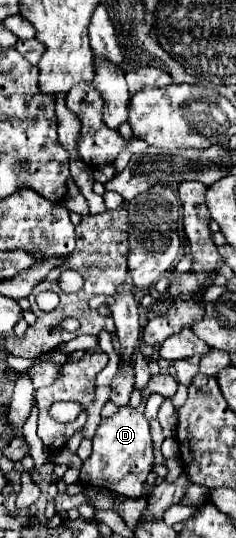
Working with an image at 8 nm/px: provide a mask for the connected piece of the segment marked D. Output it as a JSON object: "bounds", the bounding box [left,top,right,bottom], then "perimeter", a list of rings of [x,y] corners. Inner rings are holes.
{"bounds":[81,405,153,497],"perimeter":[[[143,405],[137,409],[121,407],[111,419],[103,419],[95,437],[93,453],[81,467],[81,483],[101,491],[115,491],[127,497],[143,495],[143,481],[153,465],[153,443],[149,433],[149,423],[143,417]]]}

